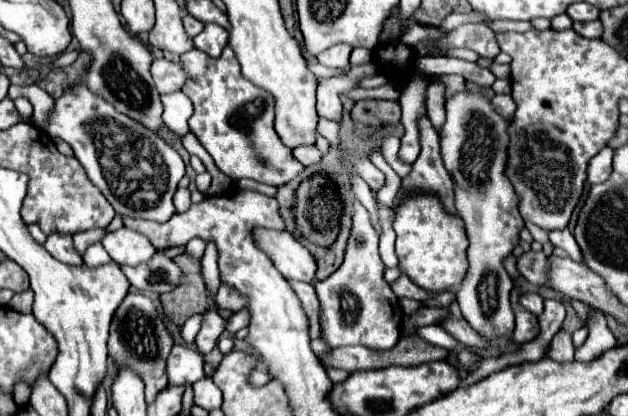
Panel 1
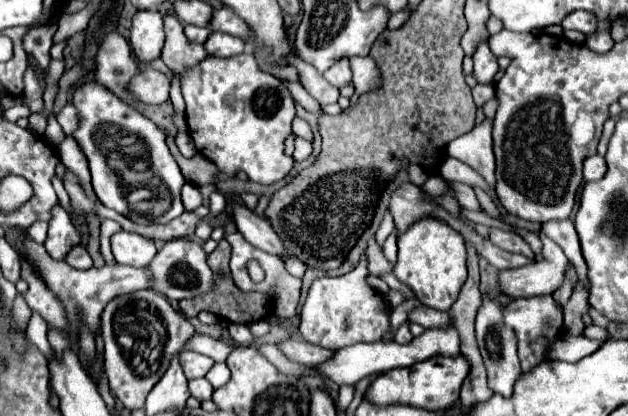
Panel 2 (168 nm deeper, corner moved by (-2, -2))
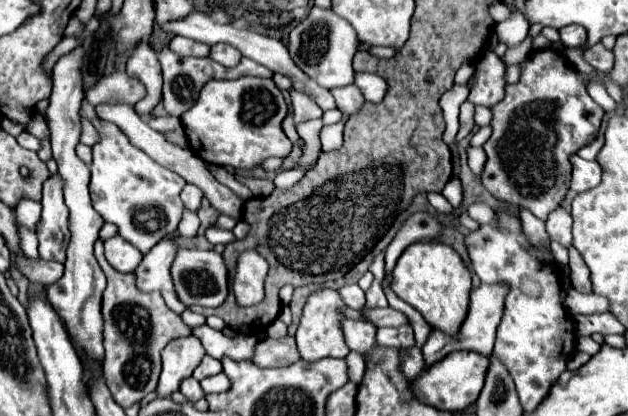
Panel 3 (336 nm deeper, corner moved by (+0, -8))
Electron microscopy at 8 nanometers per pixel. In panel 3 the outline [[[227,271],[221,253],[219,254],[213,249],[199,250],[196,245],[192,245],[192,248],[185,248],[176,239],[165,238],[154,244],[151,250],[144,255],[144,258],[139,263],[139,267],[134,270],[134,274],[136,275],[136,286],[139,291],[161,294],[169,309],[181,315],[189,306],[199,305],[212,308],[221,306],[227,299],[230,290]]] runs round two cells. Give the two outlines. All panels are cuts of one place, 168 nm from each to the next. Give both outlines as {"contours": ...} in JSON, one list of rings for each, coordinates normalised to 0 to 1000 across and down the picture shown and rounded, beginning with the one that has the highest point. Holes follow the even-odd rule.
{"contours":[[[[280,575],[255,577],[229,613],[221,642],[213,649],[217,688],[221,700],[256,707],[269,743],[288,757],[298,743],[282,719],[282,704],[272,668],[271,639],[288,587]]],[[[288,589],[271,639],[282,719],[295,738],[317,733],[344,740],[344,736],[352,736],[361,719],[366,697],[361,651],[352,608],[349,611],[339,599],[317,601],[312,589],[306,589],[306,596],[295,596],[293,589]]]]}

